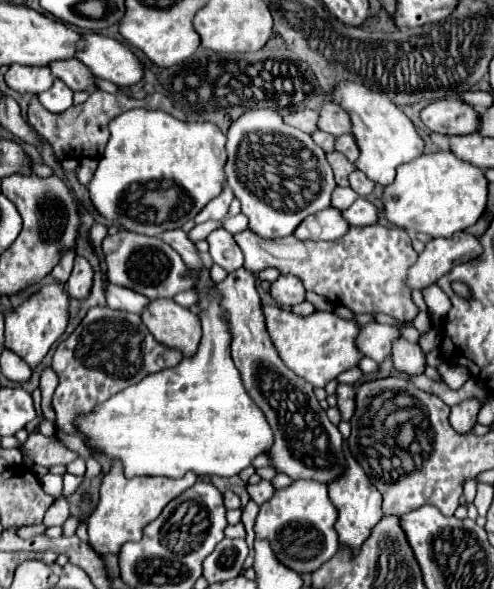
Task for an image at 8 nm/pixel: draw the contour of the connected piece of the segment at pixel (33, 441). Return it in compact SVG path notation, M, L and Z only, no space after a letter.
M32 434L20 448L22 462L32 462L34 466L54 466L54 464L68 464L76 458L74 452L70 452L58 438L44 438L42 434Z

